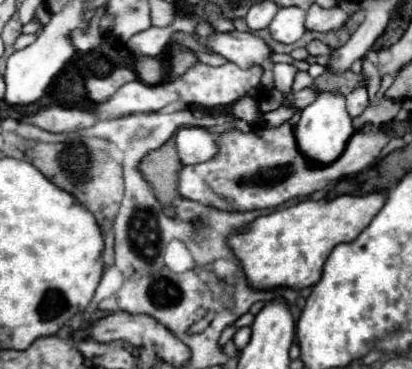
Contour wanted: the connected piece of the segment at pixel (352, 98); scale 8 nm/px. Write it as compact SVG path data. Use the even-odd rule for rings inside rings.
M356 88L356 90L352 90L352 92L346 96L346 110L348 110L348 114L350 114L352 118L354 118L354 116L360 116L366 106L368 106L366 88Z

